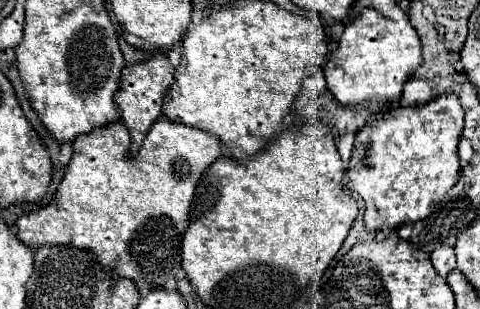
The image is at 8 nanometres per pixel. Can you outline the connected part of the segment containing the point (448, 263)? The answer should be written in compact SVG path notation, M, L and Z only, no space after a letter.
M447 244L435 248L431 252L431 262L435 266L435 270L445 278L453 268L455 268L455 250Z

